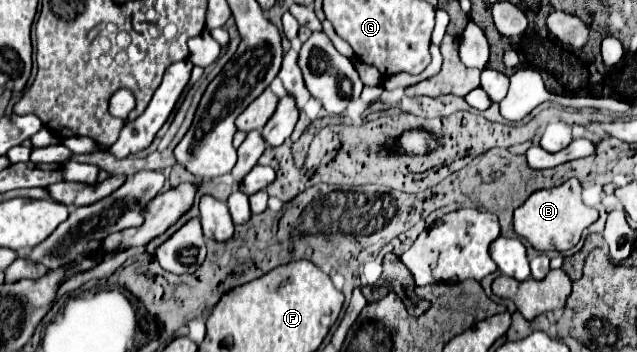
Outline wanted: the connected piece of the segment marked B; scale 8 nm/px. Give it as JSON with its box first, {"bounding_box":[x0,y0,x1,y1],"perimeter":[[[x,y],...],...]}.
{"bounding_box":[514,179,598,251],"perimeter":[[[568,179],[566,183],[558,185],[558,187],[552,187],[552,189],[542,189],[542,191],[534,191],[516,211],[514,211],[514,231],[520,235],[520,237],[526,237],[528,243],[538,249],[538,251],[566,251],[566,249],[572,249],[578,241],[580,241],[580,235],[582,231],[594,223],[598,219],[598,211],[584,205],[582,197],[582,187],[578,183],[578,179]]]}

